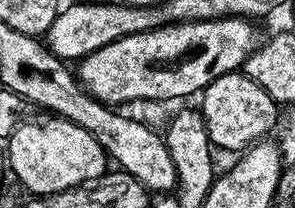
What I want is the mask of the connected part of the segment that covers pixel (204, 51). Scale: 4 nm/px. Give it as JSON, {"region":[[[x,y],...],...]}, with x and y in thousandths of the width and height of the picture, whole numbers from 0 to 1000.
{"region":[[[742,77],[736,96],[553,115],[546,135],[417,173],[268,293],[264,380],[322,481],[369,510],[420,510],[407,500],[447,500],[458,481],[597,481],[661,442],[668,457],[766,351],[824,332],[834,279],[888,207],[888,168],[854,115],[864,111],[824,77]]]}

